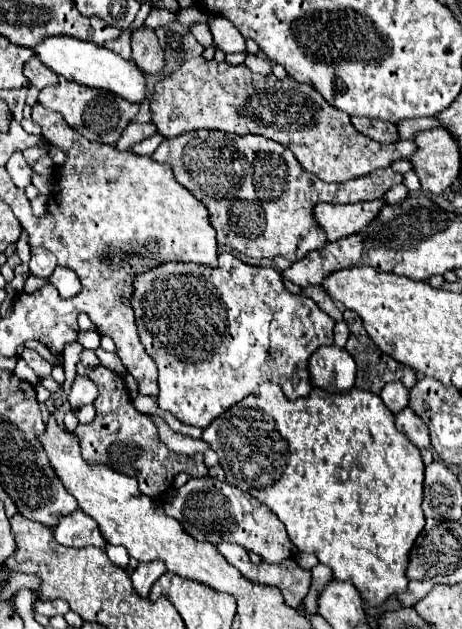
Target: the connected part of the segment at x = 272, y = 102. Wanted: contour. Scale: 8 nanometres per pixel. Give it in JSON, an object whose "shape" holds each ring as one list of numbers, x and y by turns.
{"shape":[[205,58,187,60,175,74,155,84,155,92,151,96,151,112,153,112,153,124,157,126,157,132,163,134,165,138,181,136,185,132,199,130,199,128,209,128,209,130,233,132,237,136,261,134,265,138,281,142,289,146,289,150,297,156,297,160,301,162,305,170,309,170,311,174,319,176,325,182,347,182,353,178,361,178,375,170,385,170,397,160,411,158,417,152,417,144,413,140,381,144,357,132,351,124,351,118,345,112,329,106,325,98,313,86,301,84,295,78,279,80,275,78,275,74,261,76,251,72,245,64,231,66,227,62,205,60]]}

